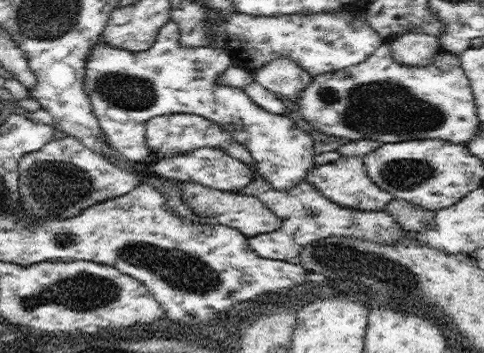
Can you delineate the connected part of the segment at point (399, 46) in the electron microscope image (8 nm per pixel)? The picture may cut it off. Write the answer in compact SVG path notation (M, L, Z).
M408 30L390 43L392 57L404 65L428 65L443 52L441 39L427 33Z

